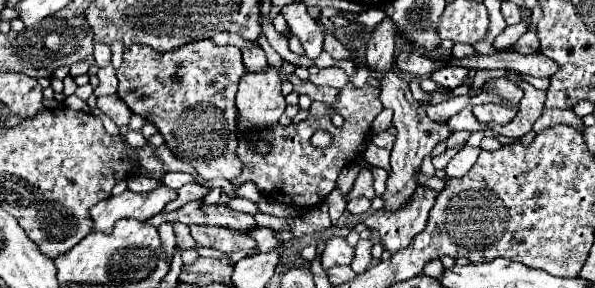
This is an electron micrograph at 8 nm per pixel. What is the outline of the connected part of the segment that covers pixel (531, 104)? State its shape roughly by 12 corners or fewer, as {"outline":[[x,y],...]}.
{"outline":[[507,69],[507,79],[523,89],[519,113],[509,125],[488,123],[505,137],[531,131],[543,111],[545,91]]}

